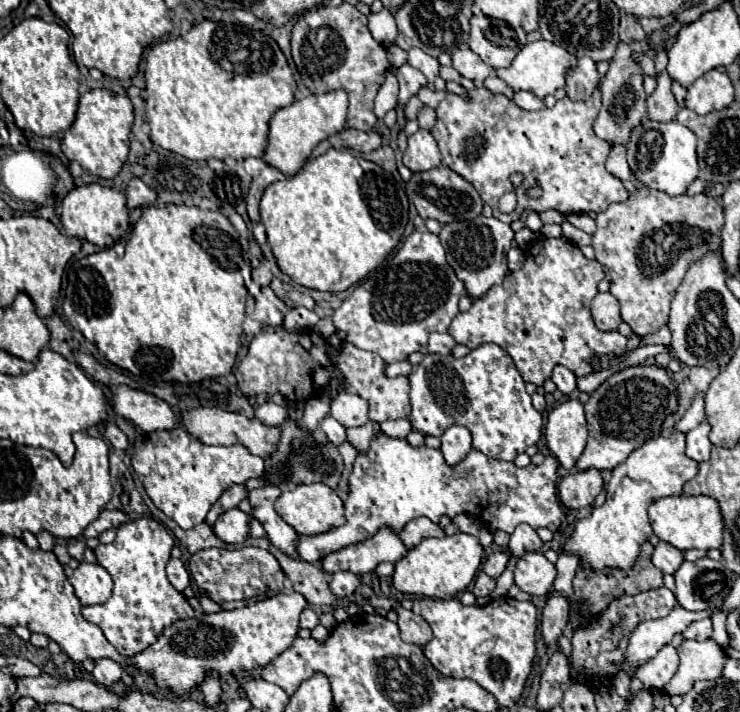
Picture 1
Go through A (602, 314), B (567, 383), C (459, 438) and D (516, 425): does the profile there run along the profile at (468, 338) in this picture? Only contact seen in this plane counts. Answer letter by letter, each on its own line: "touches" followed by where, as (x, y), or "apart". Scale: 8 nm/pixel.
A: touches (593, 318)
B: touches (565, 367)
C: apart
D: touches (508, 356)

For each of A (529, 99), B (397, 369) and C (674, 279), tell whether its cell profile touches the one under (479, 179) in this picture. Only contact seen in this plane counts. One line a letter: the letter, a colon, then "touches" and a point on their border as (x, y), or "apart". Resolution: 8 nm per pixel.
A: touches (526, 109)
B: apart
C: touches (615, 203)

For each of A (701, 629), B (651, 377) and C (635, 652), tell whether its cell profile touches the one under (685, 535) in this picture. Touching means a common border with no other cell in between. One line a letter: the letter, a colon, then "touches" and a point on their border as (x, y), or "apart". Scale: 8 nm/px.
A: apart
B: apart
C: apart

